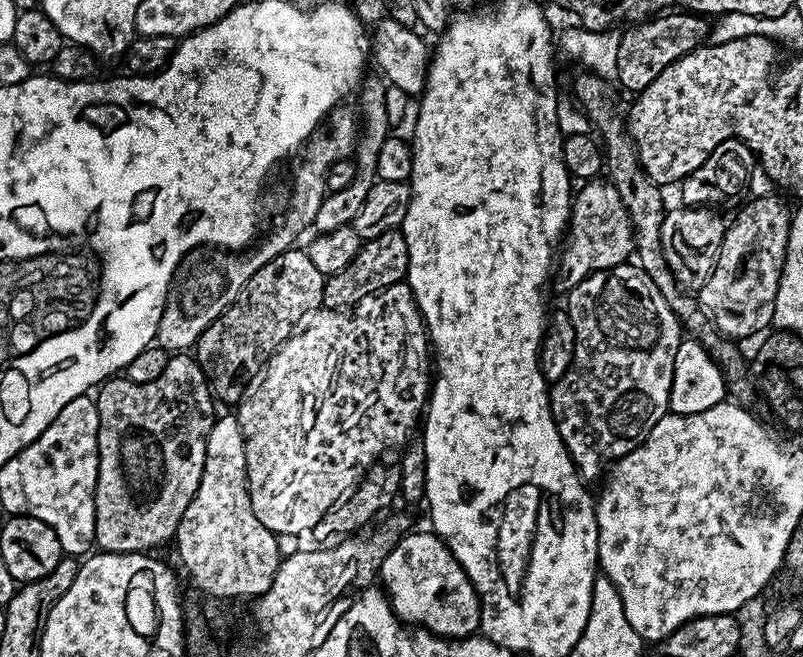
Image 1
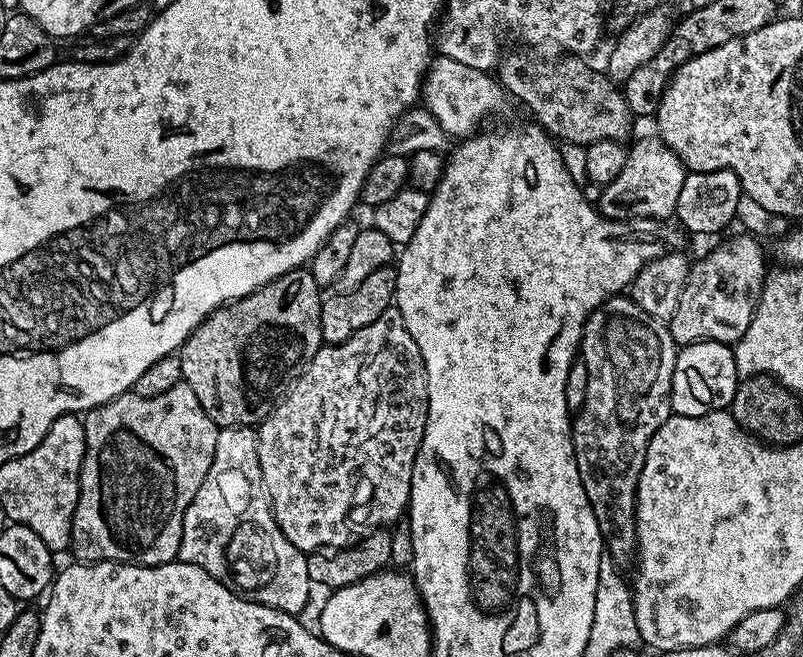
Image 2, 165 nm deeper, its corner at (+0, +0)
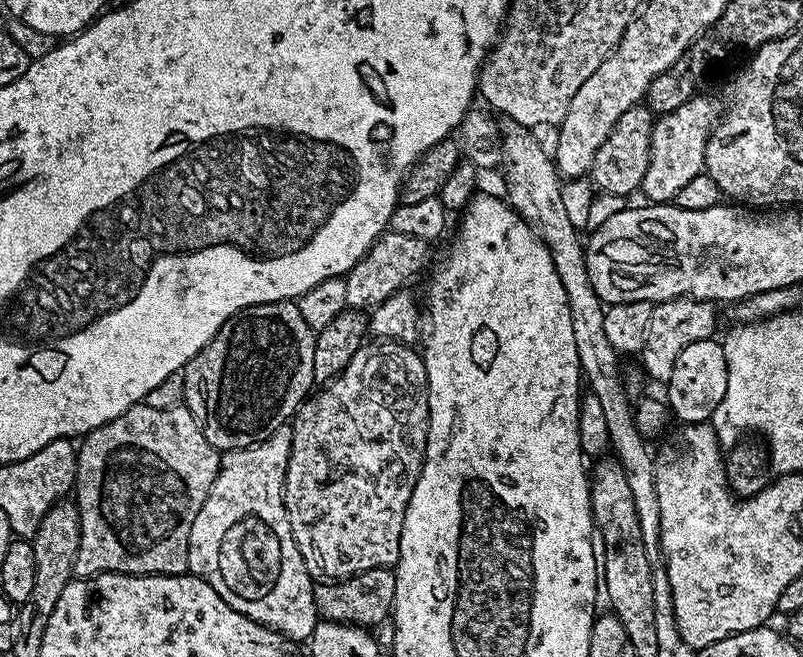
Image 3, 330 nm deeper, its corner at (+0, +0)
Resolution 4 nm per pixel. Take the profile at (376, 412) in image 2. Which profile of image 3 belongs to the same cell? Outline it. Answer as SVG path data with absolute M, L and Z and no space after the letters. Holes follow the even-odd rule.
M395 340L366 342L360 347L358 354L354 354L354 358L350 358L350 366L346 366L346 370L342 370L319 391L309 395L308 399L301 404L299 412L296 413L290 424L292 445L284 483L284 505L288 511L290 526L298 550L306 562L308 571L328 582L345 580L375 568L392 568L400 557L402 522L406 518L406 506L410 502L410 494L418 482L420 471L424 465L426 442L428 441L428 375L424 357L415 347L397 344Z

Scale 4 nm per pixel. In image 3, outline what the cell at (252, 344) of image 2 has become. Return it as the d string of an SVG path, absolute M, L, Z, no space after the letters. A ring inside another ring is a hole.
M279 300L273 304L251 304L230 317L214 334L214 338L194 358L190 358L182 371L186 382L184 404L194 414L206 442L223 454L236 448L270 438L270 434L285 427L299 412L301 404L313 391L314 342L316 332L306 326L302 310L298 310L296 300Z

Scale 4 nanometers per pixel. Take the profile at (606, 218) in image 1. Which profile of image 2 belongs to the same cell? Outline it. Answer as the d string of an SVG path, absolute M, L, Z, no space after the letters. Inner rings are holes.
M659 138L640 140L628 148L626 166L614 182L603 185L600 190L598 211L601 216L611 220L654 220L675 217L678 206L678 194L682 194L682 182L686 175L681 162Z

